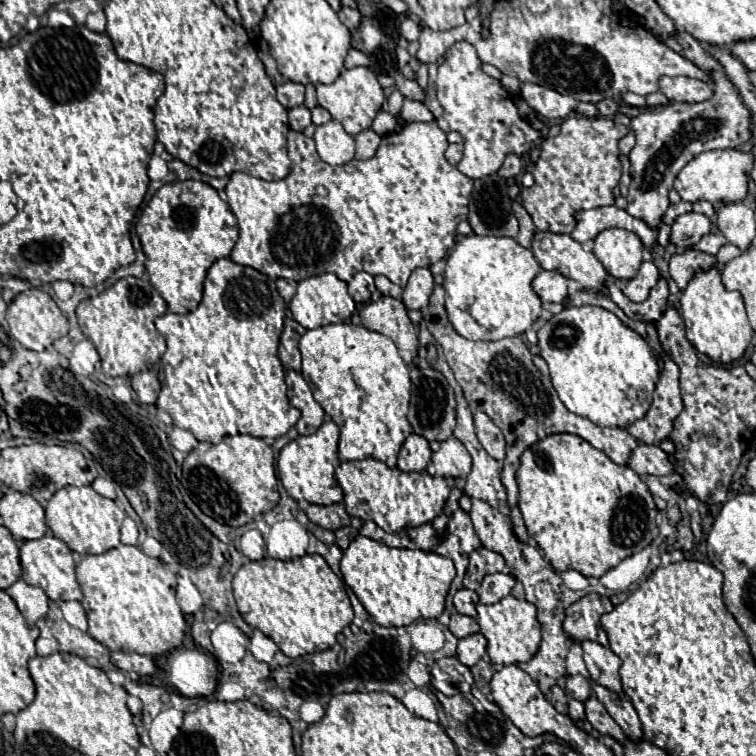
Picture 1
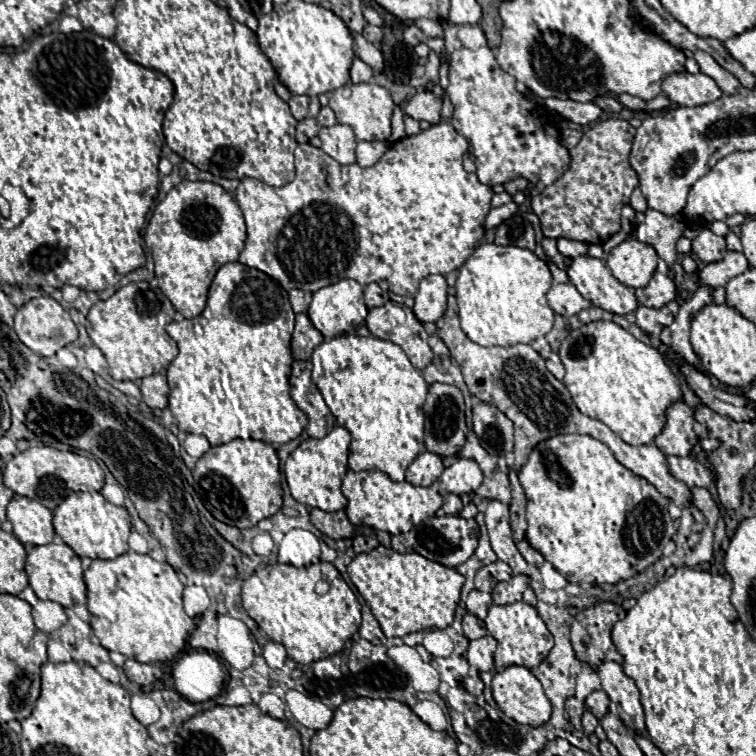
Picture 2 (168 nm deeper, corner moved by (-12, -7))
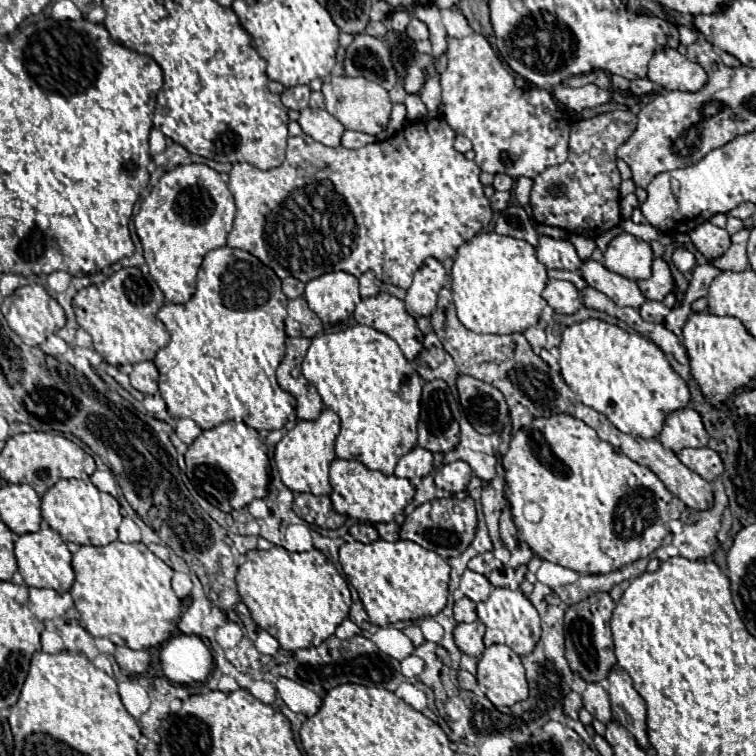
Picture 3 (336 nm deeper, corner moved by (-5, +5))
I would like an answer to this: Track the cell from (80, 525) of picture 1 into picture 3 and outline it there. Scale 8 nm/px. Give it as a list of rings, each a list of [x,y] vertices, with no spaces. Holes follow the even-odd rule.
[[[59,480],[53,488],[49,488],[41,502],[41,516],[47,524],[61,534],[65,542],[75,544],[91,544],[91,546],[105,546],[117,540],[117,528],[121,524],[119,502],[111,496],[101,492],[91,484],[91,480]]]

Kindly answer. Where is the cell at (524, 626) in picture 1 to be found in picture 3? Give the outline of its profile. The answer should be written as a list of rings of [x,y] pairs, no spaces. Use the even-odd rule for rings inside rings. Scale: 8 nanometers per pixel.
[[[495,588],[493,594],[487,598],[487,602],[477,604],[479,620],[485,624],[485,646],[491,644],[505,644],[515,654],[523,656],[533,652],[537,640],[541,638],[541,620],[535,610],[535,606],[527,600],[527,596],[521,590],[507,590],[507,588]]]

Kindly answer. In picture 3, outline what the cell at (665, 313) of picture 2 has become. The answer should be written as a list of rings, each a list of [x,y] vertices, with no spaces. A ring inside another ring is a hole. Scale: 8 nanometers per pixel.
[[[669,293],[663,301],[647,300],[641,308],[639,314],[643,320],[649,322],[663,322],[665,316],[670,313],[671,308],[675,305],[677,298],[674,293]]]

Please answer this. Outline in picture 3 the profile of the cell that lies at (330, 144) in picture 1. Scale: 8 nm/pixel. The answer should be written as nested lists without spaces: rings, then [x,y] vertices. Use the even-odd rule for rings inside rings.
[[[305,108],[301,110],[299,124],[305,134],[309,134],[313,140],[331,148],[337,148],[341,144],[341,136],[345,132],[343,124],[335,116],[329,116],[327,110]]]

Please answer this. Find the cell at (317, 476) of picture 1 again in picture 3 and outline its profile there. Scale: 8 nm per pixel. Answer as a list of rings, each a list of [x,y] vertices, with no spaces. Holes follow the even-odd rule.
[[[323,410],[317,420],[299,420],[295,428],[281,438],[281,442],[275,446],[275,464],[287,488],[296,493],[311,493],[315,496],[331,494],[329,466],[335,460],[335,438],[339,434],[339,424],[341,420],[333,410]]]

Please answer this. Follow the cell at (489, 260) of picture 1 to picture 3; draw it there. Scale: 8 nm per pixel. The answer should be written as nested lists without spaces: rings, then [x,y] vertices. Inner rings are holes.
[[[483,232],[465,242],[451,268],[451,292],[459,322],[477,334],[513,334],[539,322],[547,302],[541,292],[547,284],[547,268],[535,256],[535,248],[511,236]]]

